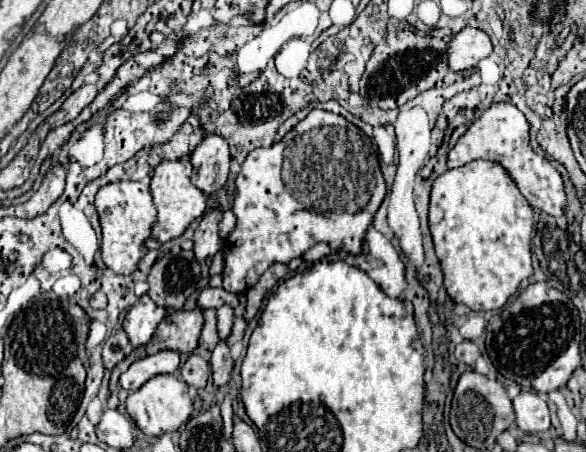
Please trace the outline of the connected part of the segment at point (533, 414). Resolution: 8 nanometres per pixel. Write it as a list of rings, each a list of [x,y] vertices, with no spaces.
[[[523,389],[513,399],[513,409],[517,415],[517,427],[529,434],[547,431],[551,426],[548,407],[548,393],[539,393],[535,389]]]

